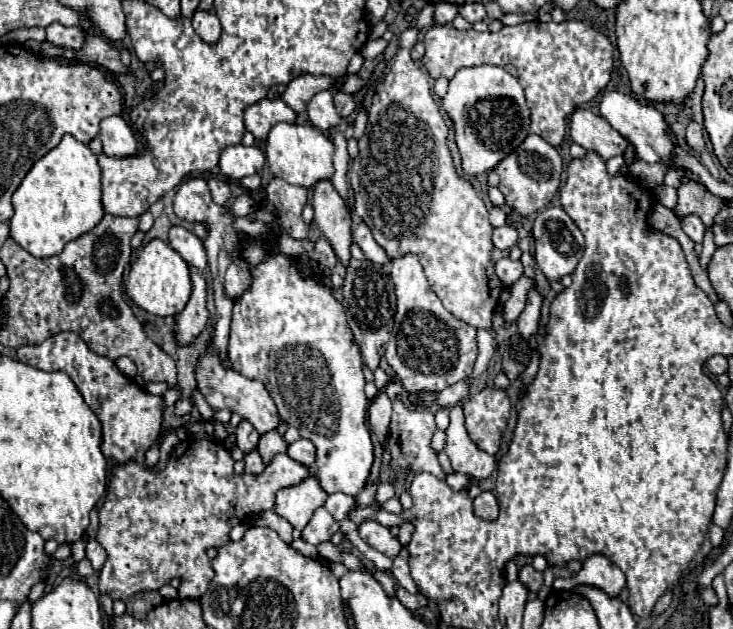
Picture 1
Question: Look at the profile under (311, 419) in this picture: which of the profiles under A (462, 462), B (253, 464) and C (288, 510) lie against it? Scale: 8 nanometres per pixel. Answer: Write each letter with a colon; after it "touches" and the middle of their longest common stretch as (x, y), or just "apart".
A: apart
B: apart
C: touches (319, 484)

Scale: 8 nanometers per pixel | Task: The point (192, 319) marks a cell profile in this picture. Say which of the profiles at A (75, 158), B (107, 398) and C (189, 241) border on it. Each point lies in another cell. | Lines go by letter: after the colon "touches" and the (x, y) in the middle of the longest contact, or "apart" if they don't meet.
A: apart
B: apart
C: touches (198, 270)

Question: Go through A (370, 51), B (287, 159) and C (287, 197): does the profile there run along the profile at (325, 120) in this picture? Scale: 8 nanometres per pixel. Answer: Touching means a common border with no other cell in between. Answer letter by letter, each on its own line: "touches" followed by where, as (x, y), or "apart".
A: apart
B: touches (318, 128)
C: apart

